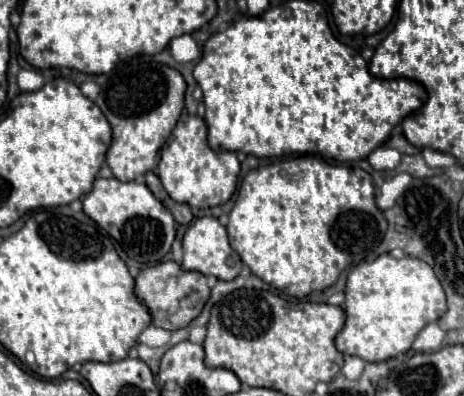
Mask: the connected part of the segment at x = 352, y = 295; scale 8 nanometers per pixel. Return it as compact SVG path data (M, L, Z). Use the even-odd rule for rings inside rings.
M382 254L372 262L352 268L346 282L346 324L336 336L336 348L344 356L358 356L366 362L384 362L408 352L416 334L428 322L446 312L446 296L432 268L418 258L392 258Z

